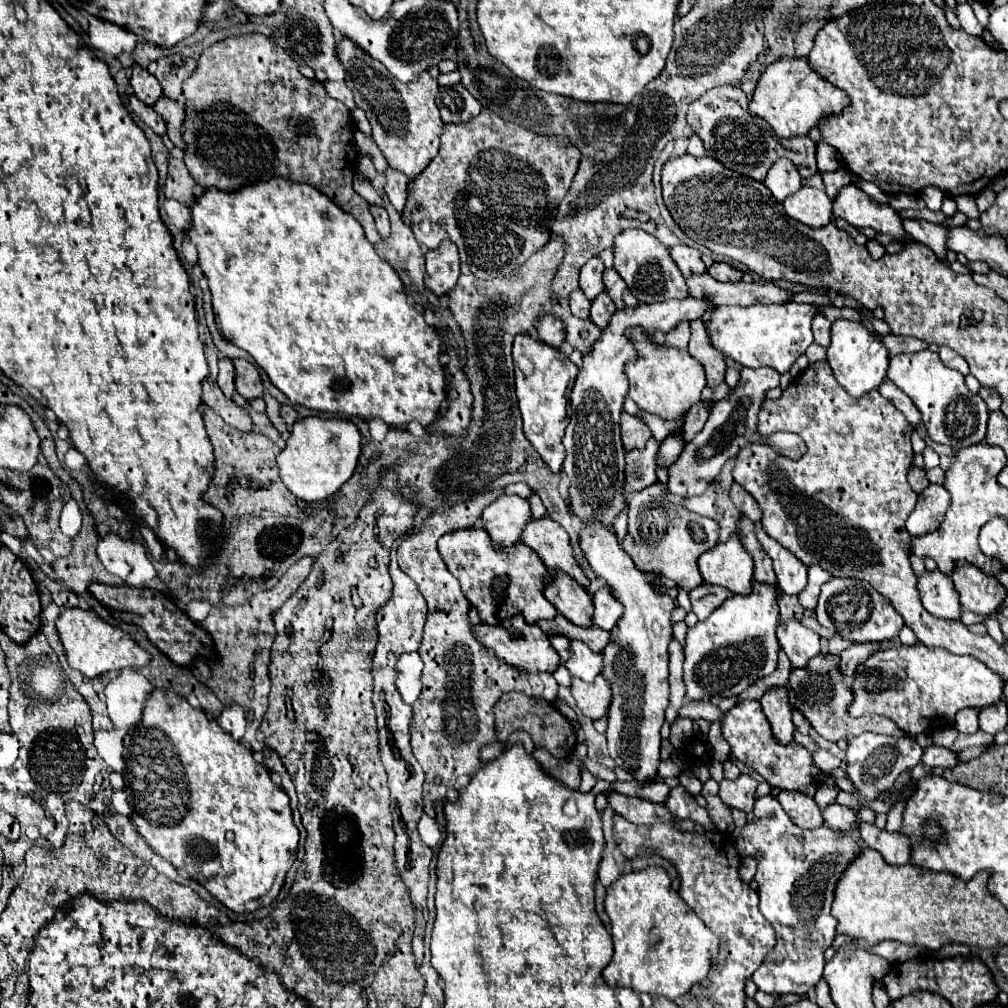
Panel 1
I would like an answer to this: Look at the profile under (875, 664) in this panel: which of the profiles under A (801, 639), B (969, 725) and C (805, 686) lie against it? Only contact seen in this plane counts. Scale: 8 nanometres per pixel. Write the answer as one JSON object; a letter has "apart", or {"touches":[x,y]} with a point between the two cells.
{"A":"apart","B":{"touches":[962,709]},"C":{"touches":[870,712]}}

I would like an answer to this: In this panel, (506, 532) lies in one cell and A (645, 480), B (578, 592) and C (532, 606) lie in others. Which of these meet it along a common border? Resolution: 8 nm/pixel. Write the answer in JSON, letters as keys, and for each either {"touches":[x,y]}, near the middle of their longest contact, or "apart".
{"A":"apart","B":"apart","C":{"touches":[494,544]}}

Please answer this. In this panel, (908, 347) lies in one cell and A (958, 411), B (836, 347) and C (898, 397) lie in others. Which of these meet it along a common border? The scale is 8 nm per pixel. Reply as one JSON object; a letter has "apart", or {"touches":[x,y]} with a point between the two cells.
{"A":{"touches":[907,353]},"B":{"touches":[885,346]},"C":"apart"}

